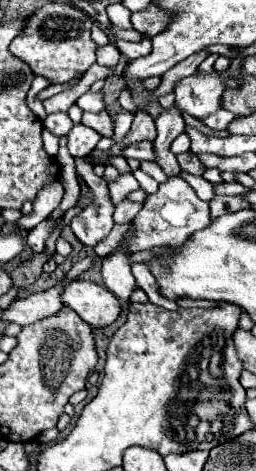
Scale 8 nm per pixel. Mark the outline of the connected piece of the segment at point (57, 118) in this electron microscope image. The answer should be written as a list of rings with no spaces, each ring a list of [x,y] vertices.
[[[55,112],[55,114],[47,114],[47,118],[43,120],[43,126],[51,130],[55,136],[65,136],[71,130],[73,122],[67,116],[67,112]]]

